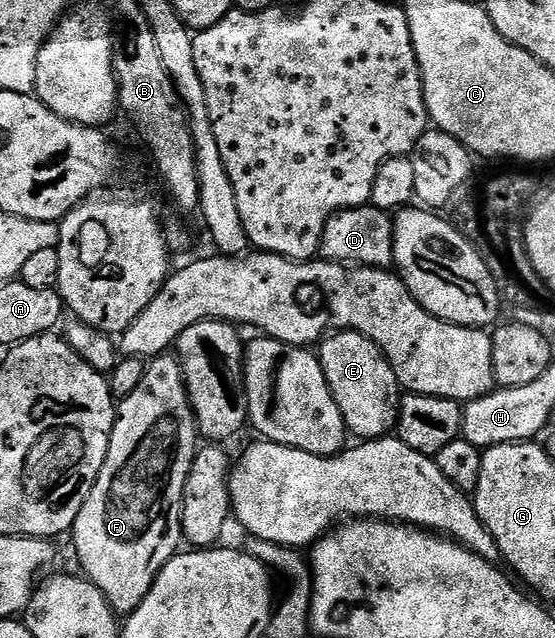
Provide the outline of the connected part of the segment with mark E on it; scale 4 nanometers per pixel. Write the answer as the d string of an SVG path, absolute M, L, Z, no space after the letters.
M335 331L323 338L317 349L317 356L325 371L325 379L333 391L333 399L337 399L337 407L341 407L348 434L355 436L356 433L356 438L359 439L374 439L388 436L398 426L401 386L389 359L383 354L381 347L373 343L373 339L360 333Z

